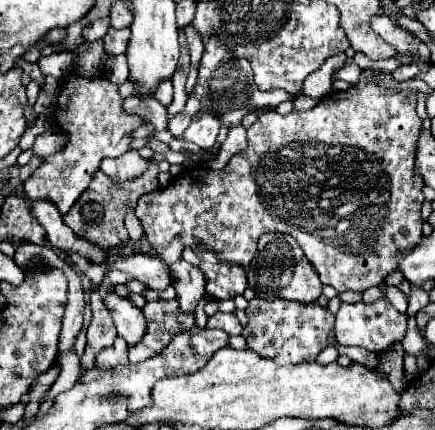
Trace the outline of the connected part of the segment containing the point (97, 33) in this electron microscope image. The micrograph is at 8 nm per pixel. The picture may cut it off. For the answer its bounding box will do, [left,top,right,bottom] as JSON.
[82,17,110,41]

